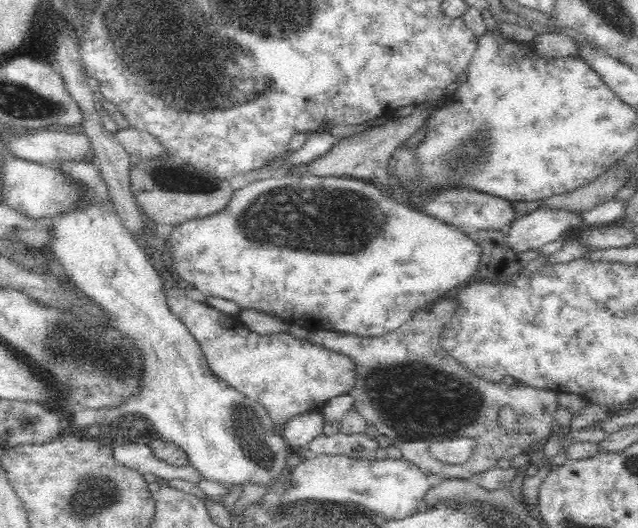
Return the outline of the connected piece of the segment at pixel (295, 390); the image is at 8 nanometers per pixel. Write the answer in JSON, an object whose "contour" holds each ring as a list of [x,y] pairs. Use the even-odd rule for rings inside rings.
{"contour":[[[166,288],[166,294],[171,311],[183,320],[185,326],[201,344],[210,368],[243,395],[261,403],[279,426],[284,423],[285,419],[289,419],[289,416],[309,411],[309,409],[323,408],[325,403],[333,397],[345,395],[355,387],[357,364],[352,357],[344,353],[331,351],[321,344],[313,343],[307,337],[297,339],[289,331],[259,334],[243,325],[237,327],[235,317],[211,307],[208,303],[191,300],[179,289]]]}

